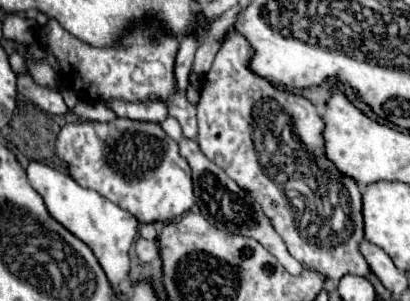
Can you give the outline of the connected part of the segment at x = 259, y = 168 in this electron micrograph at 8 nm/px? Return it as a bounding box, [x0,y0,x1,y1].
[197,31,371,279]

